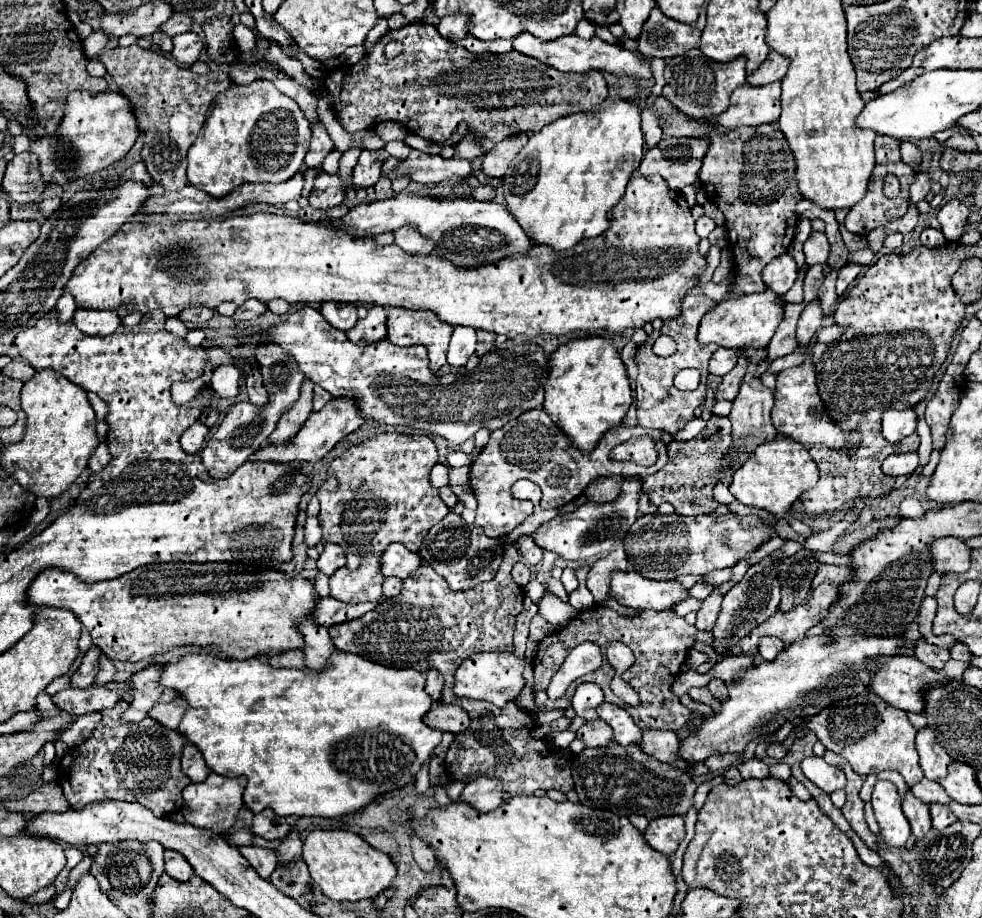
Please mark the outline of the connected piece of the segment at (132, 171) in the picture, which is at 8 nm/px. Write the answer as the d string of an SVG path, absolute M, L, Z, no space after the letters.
M136 162L132 164L130 168L126 168L120 175L120 182L126 182L126 180L138 180L138 182L144 182L146 186L152 186L152 178L150 174L146 172L146 166L142 162Z

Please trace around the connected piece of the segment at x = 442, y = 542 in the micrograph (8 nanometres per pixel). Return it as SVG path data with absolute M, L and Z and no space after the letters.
M448 514L442 522L438 522L428 536L424 538L418 554L426 564L430 564L452 590L470 590L484 580L492 580L500 568L504 550L500 550L504 538L488 538L480 526L466 524L458 514Z

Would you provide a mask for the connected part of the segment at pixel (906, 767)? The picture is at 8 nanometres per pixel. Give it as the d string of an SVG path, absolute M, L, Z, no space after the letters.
M874 692L842 698L834 702L834 706L826 706L820 714L806 718L804 724L810 732L818 736L826 750L832 750L846 758L852 770L860 776L878 774L882 770L896 770L904 776L908 786L914 786L924 778L914 744L918 730L910 724L908 714L904 710L886 704Z

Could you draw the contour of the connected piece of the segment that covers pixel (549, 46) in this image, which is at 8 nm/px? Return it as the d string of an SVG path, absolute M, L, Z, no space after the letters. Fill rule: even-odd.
M524 32L524 34L518 34L514 38L514 50L526 54L526 56L532 56L532 58L538 58L540 62L556 68L556 70L562 70L562 72L578 72L578 74L584 74L588 70L606 70L606 72L612 72L612 74L618 74L618 76L636 76L636 78L650 78L652 72L650 72L650 66L646 62L642 62L634 52L622 48L620 44L608 44L600 38L590 38L590 40L584 40L576 34L570 34L570 36L564 36L564 38L556 38L552 42L540 42L540 38L532 38L532 34Z

